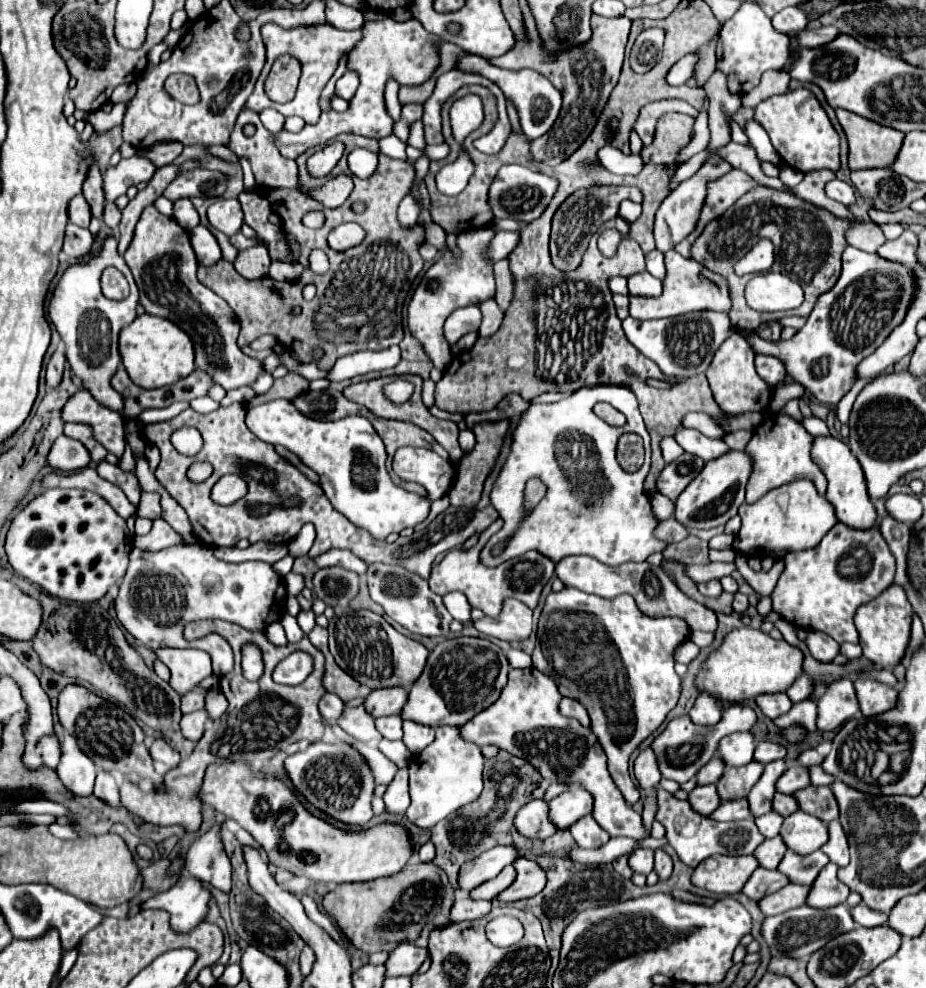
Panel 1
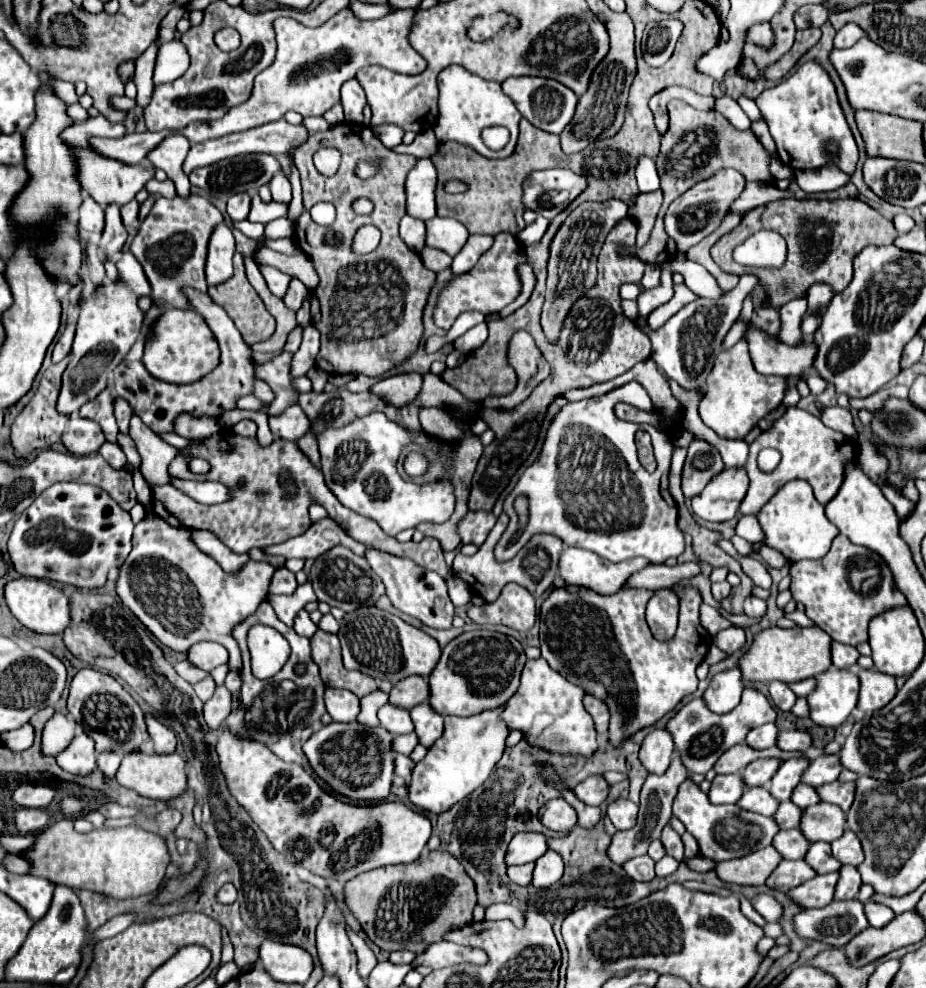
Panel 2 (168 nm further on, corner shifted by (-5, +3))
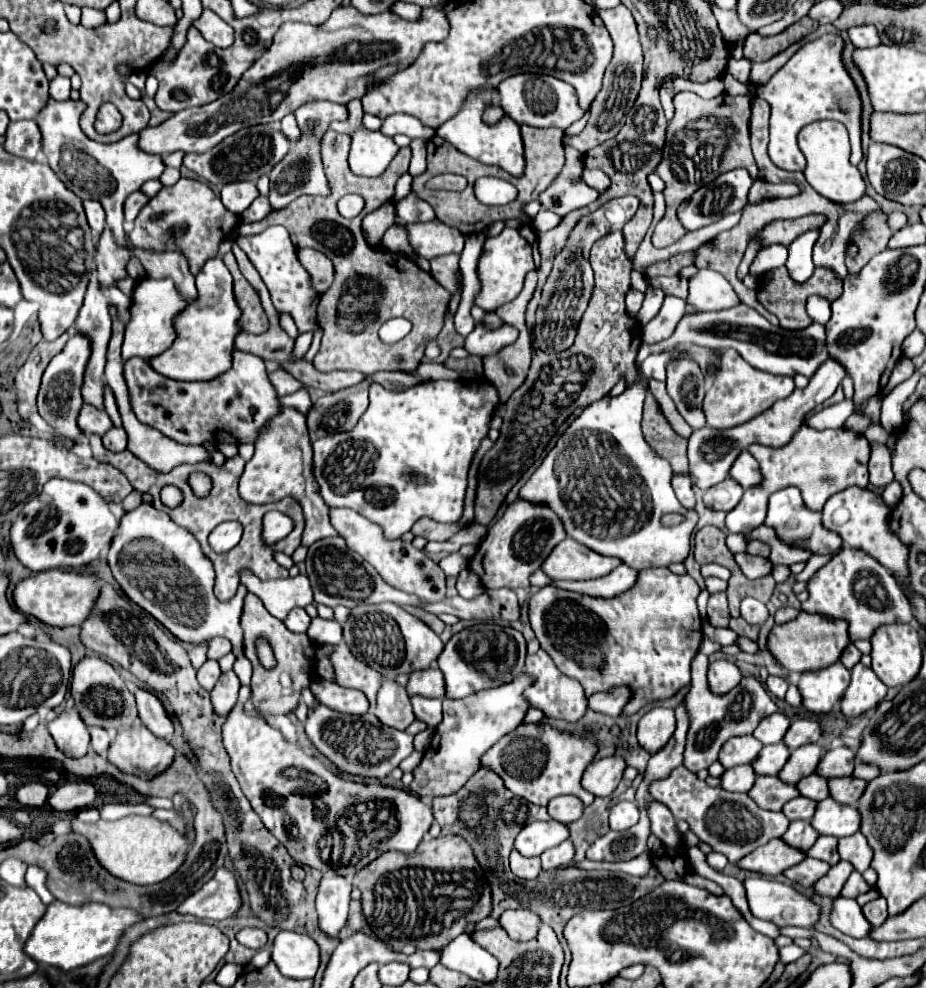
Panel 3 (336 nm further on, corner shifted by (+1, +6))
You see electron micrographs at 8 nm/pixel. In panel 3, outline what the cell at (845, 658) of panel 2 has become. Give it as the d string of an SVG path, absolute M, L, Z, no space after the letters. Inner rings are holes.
M850 644L850 646L844 650L844 654L842 654L840 662L842 662L848 670L852 670L852 668L860 662L860 658L862 658L862 652L860 652L854 644Z

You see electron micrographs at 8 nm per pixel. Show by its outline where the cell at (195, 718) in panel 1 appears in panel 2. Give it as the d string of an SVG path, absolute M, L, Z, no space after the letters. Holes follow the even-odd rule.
M222 685L216 687L216 693L212 695L210 701L204 703L204 721L210 729L218 729L222 725L222 721L228 717L232 707L232 695L230 691Z

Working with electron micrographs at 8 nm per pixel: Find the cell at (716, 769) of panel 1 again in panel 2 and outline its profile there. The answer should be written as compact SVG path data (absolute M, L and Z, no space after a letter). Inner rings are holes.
M734 745L730 747L714 765L716 773L740 773L750 761L758 759L758 757L778 757L783 761L793 757L805 757L803 752L786 752L778 751L776 747L764 749L764 751L756 751L756 749L748 749L748 745Z

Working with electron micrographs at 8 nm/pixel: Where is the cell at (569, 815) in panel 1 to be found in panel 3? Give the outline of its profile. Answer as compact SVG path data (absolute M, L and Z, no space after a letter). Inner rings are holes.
M608 756L592 762L582 778L582 786L594 796L610 796L622 780L626 762L622 756Z

